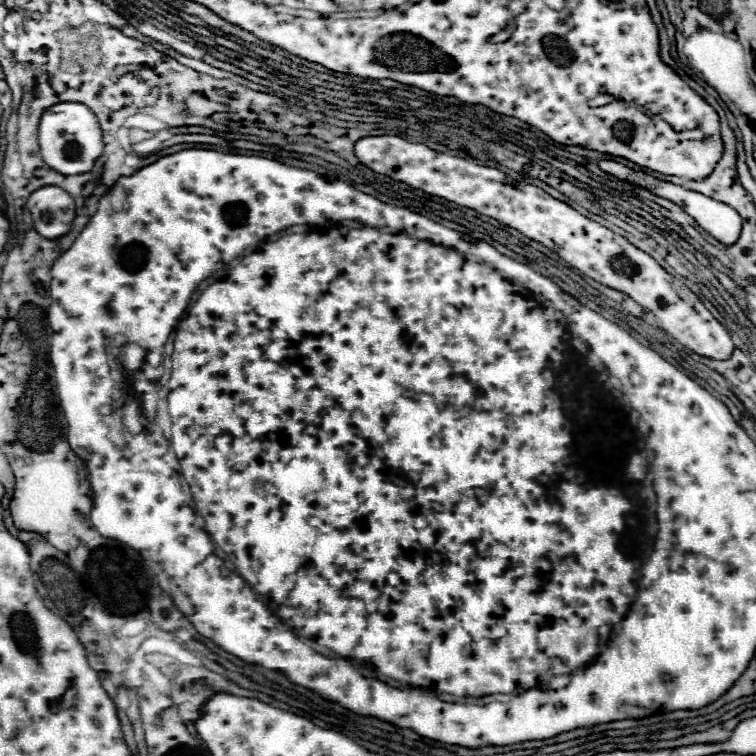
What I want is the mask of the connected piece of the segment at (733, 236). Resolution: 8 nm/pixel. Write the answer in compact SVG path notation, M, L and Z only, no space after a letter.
M600 160L598 166L600 166L604 172L608 172L608 174L616 174L616 178L620 178L620 180L628 180L630 184L636 184L636 186L640 186L640 188L648 188L652 194L662 196L662 198L678 204L680 208L684 208L684 210L696 220L696 224L698 224L702 230L706 230L710 236L714 236L714 238L716 238L718 242L722 242L724 246L736 244L736 240L738 240L738 236L740 236L740 232L742 232L742 220L740 220L740 214L738 214L734 208L730 208L728 204L716 202L716 200L712 200L712 198L708 198L708 196L704 196L704 194L700 194L700 192L692 192L692 190L686 190L686 188L682 188L682 186L676 186L676 184L670 184L670 182L662 182L662 180L658 180L658 178L642 172L642 170L632 170L632 168L624 166L624 164L616 162L616 160Z

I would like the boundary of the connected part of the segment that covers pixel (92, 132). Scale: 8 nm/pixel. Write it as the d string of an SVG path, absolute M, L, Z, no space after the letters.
M60 102L50 106L40 120L40 154L42 160L60 174L90 172L104 150L102 130L94 112L78 102Z

